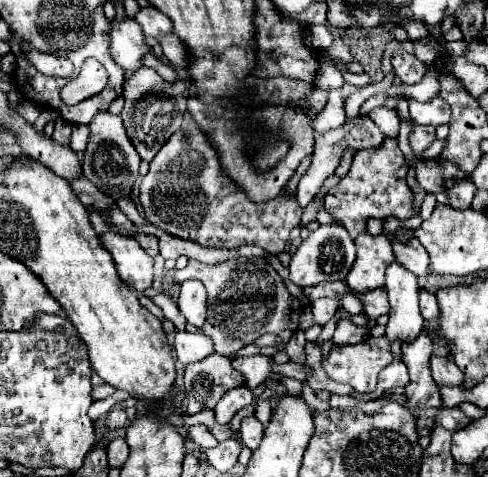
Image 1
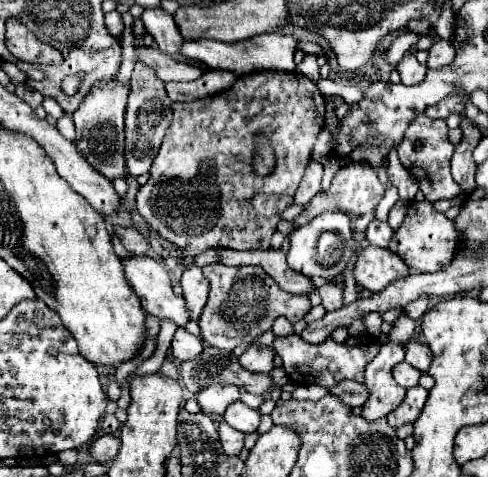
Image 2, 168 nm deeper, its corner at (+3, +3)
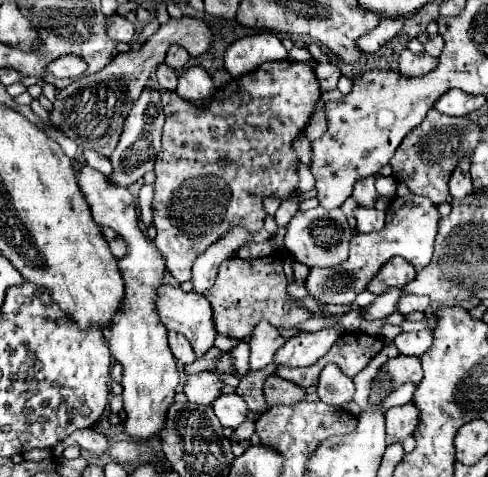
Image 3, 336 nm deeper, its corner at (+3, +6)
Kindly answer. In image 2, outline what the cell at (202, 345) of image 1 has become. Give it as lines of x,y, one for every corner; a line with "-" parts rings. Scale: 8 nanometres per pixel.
178,328
178,330
176,330
174,340
172,340
172,346
170,346
170,352
172,352
172,356
174,356
178,362
192,360
192,358
196,358
202,350
204,350
204,346
202,346
202,340
200,340
198,336
186,332
184,328

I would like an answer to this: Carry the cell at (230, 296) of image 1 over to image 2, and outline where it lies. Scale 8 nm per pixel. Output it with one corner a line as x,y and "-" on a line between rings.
206,264
202,272
210,282
210,296
198,324
208,346
232,352
238,344
252,342
256,336
268,332
278,316
288,318
292,324
304,318
304,300
308,300
308,296
292,296
284,292
260,266

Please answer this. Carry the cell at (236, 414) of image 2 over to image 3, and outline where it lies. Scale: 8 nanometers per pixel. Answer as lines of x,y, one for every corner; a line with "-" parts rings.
232,393
232,395
220,395
216,401
214,401
214,413
216,417
220,419
220,423
224,427
232,427
236,429
242,421
246,421
246,403
240,395

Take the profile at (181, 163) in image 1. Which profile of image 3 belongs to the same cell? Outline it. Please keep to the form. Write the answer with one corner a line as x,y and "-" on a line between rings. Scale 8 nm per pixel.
284,59
284,61
268,61
262,67
258,67
256,71
252,71
252,73
248,73
244,77
232,79
230,83
222,85
222,89
216,91
212,103
208,107
192,107
192,105
186,105
186,101
182,97
178,97
176,93
170,93
170,91
162,93
162,107
164,107
166,123
164,123
164,133
162,133
162,149
160,149
160,153
156,157
156,163
154,163
154,171
156,171
154,189
156,189
156,193
154,193
154,203
152,205
154,205
154,227
158,231
154,243
160,249
160,253
166,257
168,271
180,283
190,281
190,277
192,277
190,269
192,269
194,259
200,253
204,253
204,249
208,249
208,245
212,245
212,241
216,241
216,237
222,237
228,229
232,229
232,225
244,225
246,229
256,229
256,231
260,231
264,227
264,217
266,217
266,211
262,207
262,199
264,197
286,199
296,189
296,185
298,185
298,167
296,167
296,157
294,157
292,143
304,131
304,125
310,121
310,115
314,111
314,105
316,105
316,101
322,95
312,65
314,63
310,63
310,61
296,63
296,61
290,61
290,59

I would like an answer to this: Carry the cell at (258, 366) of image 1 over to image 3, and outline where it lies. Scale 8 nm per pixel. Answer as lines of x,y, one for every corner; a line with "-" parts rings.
260,321
260,325
256,325
252,337
250,337
250,367
252,369
264,369
274,353
286,343
286,339
278,333
278,329
274,325
270,325
268,321

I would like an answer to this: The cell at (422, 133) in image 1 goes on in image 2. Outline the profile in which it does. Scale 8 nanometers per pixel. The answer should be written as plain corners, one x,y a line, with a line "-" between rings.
420,114
410,122
408,130
404,132
398,146
398,156
402,166
420,180
420,190
424,192
426,200
454,200
462,194
460,184
450,174
452,152
454,146
448,142
448,126
444,120
432,120

